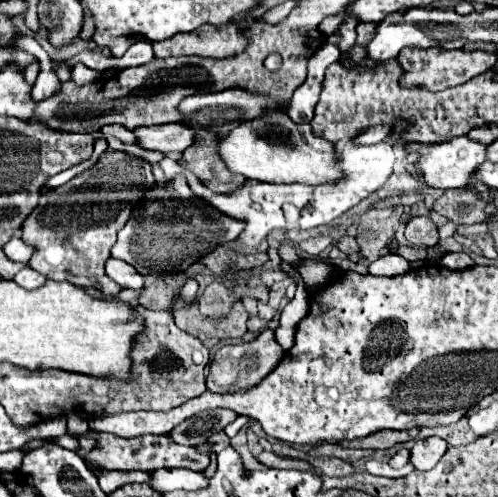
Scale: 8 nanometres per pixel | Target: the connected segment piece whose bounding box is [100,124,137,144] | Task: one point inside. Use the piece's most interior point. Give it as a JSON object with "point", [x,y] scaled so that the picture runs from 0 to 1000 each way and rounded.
{"point":[245,268]}

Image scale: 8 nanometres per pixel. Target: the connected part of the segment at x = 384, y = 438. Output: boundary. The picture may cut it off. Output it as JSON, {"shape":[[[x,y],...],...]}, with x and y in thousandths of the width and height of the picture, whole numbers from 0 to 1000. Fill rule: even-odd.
{"shape":[[[763,865],[759,873],[743,873],[735,881],[715,881],[715,885],[703,885],[703,889],[683,889],[687,897],[699,897],[699,893],[735,893],[735,897],[715,897],[715,901],[763,901],[763,905],[775,905],[775,901],[787,901],[803,889],[819,889],[823,885],[823,869],[803,869],[803,865]]]}

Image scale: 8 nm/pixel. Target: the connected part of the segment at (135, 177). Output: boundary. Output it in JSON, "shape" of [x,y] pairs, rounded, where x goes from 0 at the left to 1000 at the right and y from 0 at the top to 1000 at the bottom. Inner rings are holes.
{"shape":[[[213,306],[185,342],[149,354],[129,378],[96,382],[76,414],[44,451],[44,479],[68,499],[60,539],[100,563],[133,563],[165,579],[193,579],[205,592],[233,596],[249,579],[209,547],[233,467],[257,447],[265,419],[285,402],[289,382],[309,370],[305,334],[261,310]]]}

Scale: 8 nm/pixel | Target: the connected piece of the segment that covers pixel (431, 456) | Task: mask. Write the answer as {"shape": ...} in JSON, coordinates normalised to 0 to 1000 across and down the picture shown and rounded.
{"shape":[[[880,877],[839,885],[831,893],[831,901],[823,905],[823,930],[831,934],[835,946],[863,946],[884,930],[896,901],[900,901],[900,893]]]}

